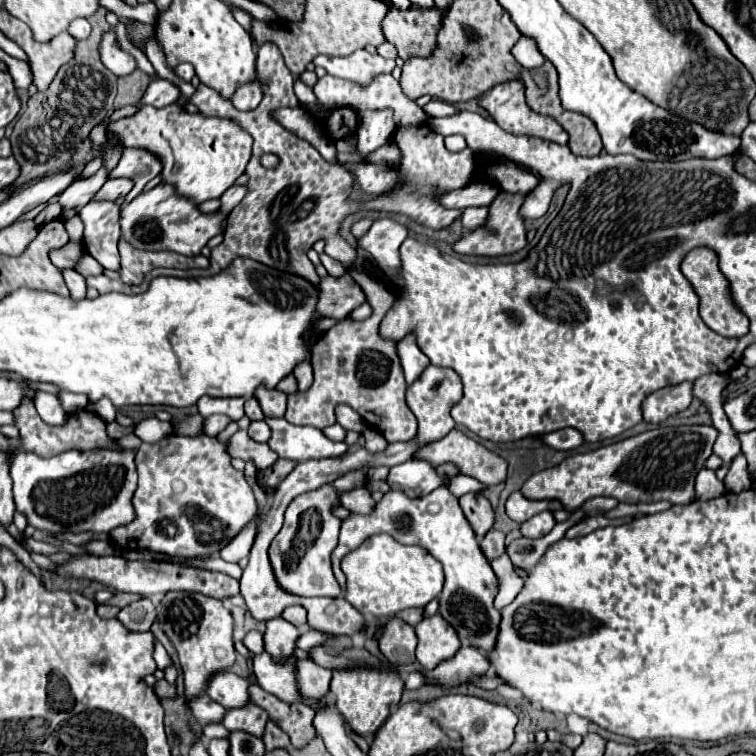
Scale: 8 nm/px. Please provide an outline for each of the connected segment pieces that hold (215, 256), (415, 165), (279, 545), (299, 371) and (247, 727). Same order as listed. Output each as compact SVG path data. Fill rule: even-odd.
M265 43L263 49L257 49L257 75L263 87L263 101L255 111L237 111L231 101L223 99L215 89L207 85L199 85L191 97L179 97L177 105L185 107L193 103L207 117L221 117L235 121L243 131L253 137L253 157L247 165L247 195L243 201L229 213L227 227L223 231L223 243L211 249L211 275L221 273L235 257L249 257L267 267L287 271L291 275L305 273L305 281L313 285L319 283L315 267L307 259L307 249L313 247L317 239L325 239L331 245L331 253L343 253L343 263L347 271L353 271L353 261L357 259L357 251L337 235L339 221L345 213L355 207L347 203L351 193L351 173L345 167L329 165L315 147L307 141L295 137L279 123L271 119L271 113L279 107L301 107L293 93L293 75L287 71L283 63L281 51L273 43ZM275 153L279 157L277 167L265 169L259 165L259 155Z
M401 127L397 129L397 135L393 135L393 141L399 145L403 151L403 159L399 165L399 171L405 175L407 181L401 181L391 193L373 197L367 201L367 209L385 209L393 213L405 213L413 221L427 225L431 229L439 229L439 203L435 201L435 195L443 191L453 191L459 187L465 187L473 179L473 159L475 153L471 149L451 153L445 149L443 137L435 135L429 127ZM451 187L451 189L447 189Z
M361 471L339 477L335 483L319 487L319 491L309 491L307 495L297 495L287 511L285 523L279 535L269 547L269 561L279 587L291 595L299 597L339 597L341 587L331 569L331 553L339 543L341 521L333 517L331 507L339 505L339 491L349 491L359 487L367 477Z
M309 361L299 363L294 368L293 374L297 379L299 391L306 391L312 385L313 370Z
M251 703L251 707L243 707L239 711L227 711L223 725L229 731L245 731L261 739L267 725L267 713L261 707Z

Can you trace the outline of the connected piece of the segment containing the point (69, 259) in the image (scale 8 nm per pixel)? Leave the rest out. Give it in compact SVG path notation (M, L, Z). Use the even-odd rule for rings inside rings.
M68 242L67 245L57 249L57 251L51 251L51 259L59 269L75 269L82 251L82 245Z

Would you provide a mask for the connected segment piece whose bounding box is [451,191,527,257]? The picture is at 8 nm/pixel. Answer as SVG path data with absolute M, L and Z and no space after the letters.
M499 191L499 195L489 205L489 215L487 215L485 223L481 227L473 229L471 233L465 233L451 247L463 255L483 255L483 257L499 257L499 255L507 255L507 253L515 253L519 249L523 249L527 243L527 239L525 239L527 229L523 225L523 217L519 215L523 201L525 201L525 195Z

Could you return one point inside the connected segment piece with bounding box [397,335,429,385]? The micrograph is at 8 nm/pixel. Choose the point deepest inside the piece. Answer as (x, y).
(413, 362)

